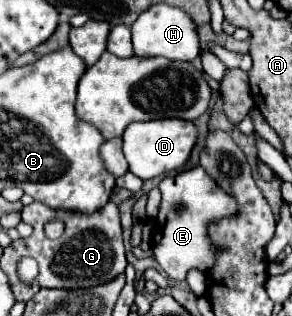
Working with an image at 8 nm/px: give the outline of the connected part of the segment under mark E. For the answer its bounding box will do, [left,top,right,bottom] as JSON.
[151,166,237,282]

